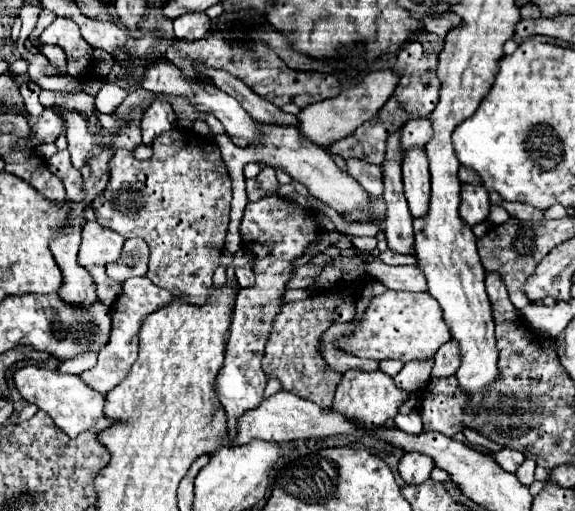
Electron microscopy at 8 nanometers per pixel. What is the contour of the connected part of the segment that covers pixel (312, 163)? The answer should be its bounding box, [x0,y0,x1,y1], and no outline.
[213,124,371,254]

